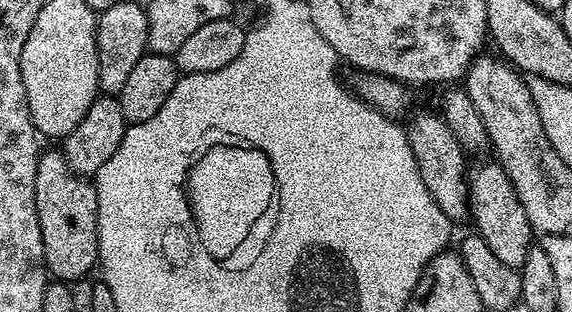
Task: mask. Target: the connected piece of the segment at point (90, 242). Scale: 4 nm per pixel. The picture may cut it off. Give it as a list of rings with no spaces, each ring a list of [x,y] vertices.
[[[42,152],[35,175],[35,207],[43,235],[45,268],[58,282],[76,283],[90,276],[97,259],[97,186],[69,166],[64,152]]]

